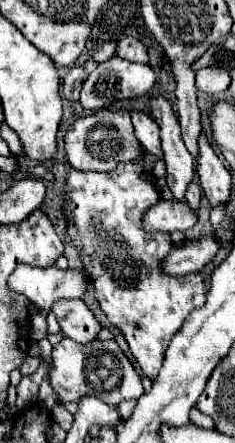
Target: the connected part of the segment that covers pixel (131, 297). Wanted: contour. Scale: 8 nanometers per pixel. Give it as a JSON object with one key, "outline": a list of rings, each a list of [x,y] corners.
{"outline":[[[142,160],[124,162],[106,174],[70,170],[64,218],[68,220],[66,230],[80,252],[84,268],[92,270],[92,282],[94,282],[96,300],[100,302],[100,308],[104,310],[108,320],[124,332],[130,352],[140,364],[142,374],[148,376],[150,380],[156,380],[158,370],[162,368],[162,362],[164,362],[164,352],[172,336],[180,330],[180,326],[184,324],[184,320],[194,308],[204,306],[206,288],[204,288],[204,278],[200,274],[168,276],[160,272],[160,262],[164,254],[172,248],[172,244],[168,234],[148,234],[140,226],[140,218],[144,210],[148,210],[148,206],[152,206],[160,198],[156,188],[148,180],[140,178],[142,170],[144,170]]]}

